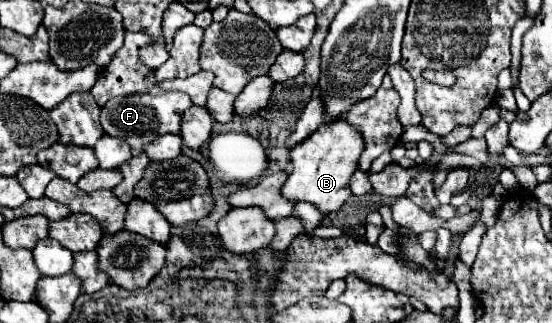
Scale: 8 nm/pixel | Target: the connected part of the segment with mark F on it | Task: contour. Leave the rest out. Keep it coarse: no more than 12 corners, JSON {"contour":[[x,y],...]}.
{"contour":[[184,92],[118,96],[100,124],[132,156],[164,134],[180,134]]}

